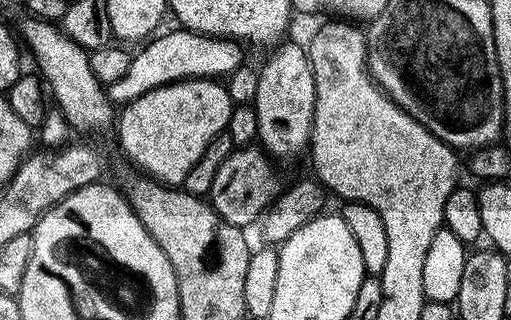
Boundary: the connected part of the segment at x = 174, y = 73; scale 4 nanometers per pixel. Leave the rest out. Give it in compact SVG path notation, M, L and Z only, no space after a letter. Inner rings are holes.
M161 31L141 47L145 48L140 53L137 51L133 55L130 70L126 70L125 77L118 78L118 82L107 85L106 91L113 105L129 104L132 100L142 98L142 94L150 90L167 84L176 84L180 80L227 78L245 63L243 52L245 49L239 43L220 40L216 36L204 36L201 32L179 31Z

